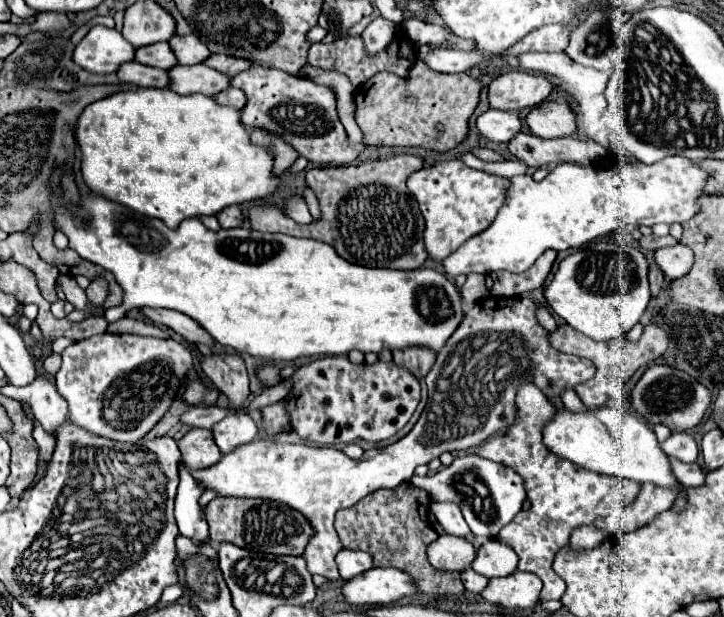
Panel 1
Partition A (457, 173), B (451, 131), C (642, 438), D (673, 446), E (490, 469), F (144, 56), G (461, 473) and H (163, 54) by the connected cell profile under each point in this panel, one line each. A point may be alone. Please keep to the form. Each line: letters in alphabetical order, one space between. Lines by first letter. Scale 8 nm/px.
A
B
C
D
E G
F H

